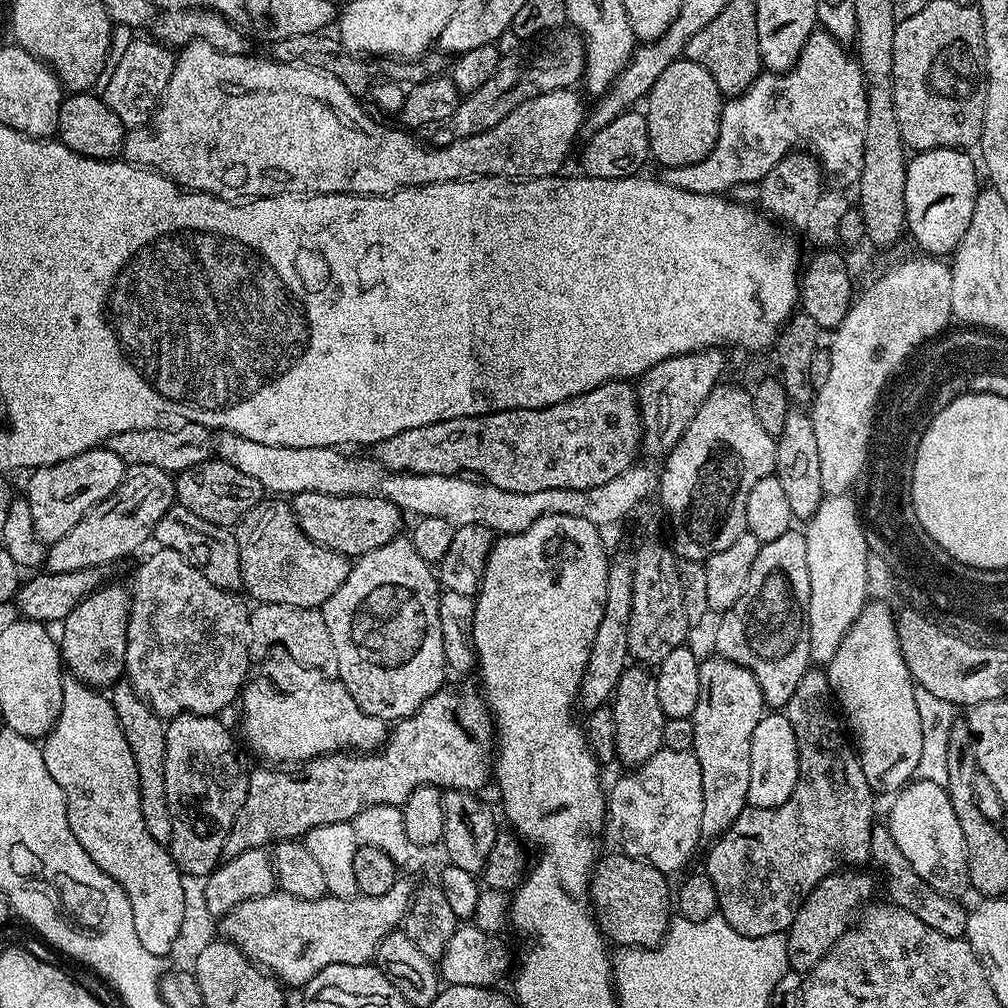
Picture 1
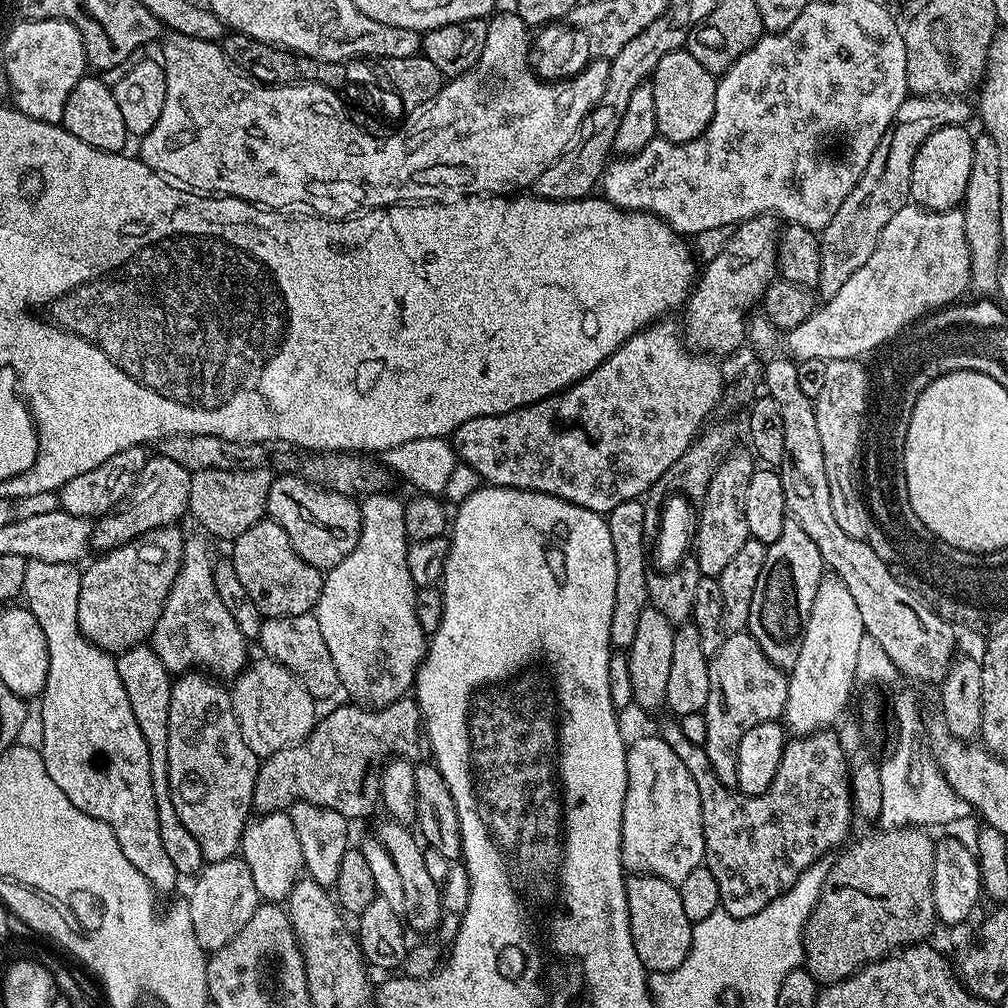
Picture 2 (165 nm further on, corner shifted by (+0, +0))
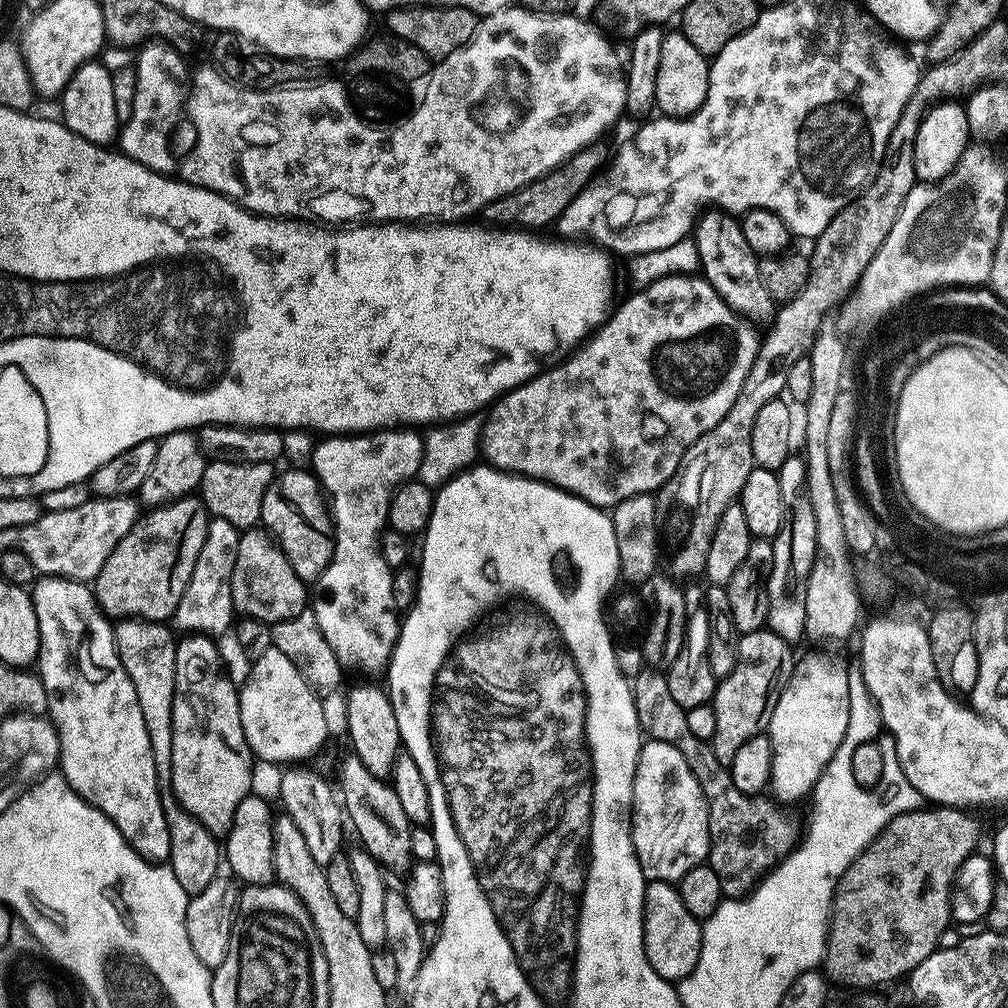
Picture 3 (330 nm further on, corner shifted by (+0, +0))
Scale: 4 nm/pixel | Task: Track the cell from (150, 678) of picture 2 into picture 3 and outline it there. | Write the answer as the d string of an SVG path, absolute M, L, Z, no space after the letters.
M124 618L115 625L116 649L120 655L130 682L134 682L134 694L138 694L138 706L142 706L142 718L146 722L146 734L150 734L150 750L154 754L156 777L162 798L162 810L166 814L166 826L170 826L170 854L167 863L174 870L174 878L186 890L189 897L197 896L216 880L222 868L222 848L194 814L190 814L178 802L172 789L172 751L174 750L174 658L177 633L167 623L158 620Z

